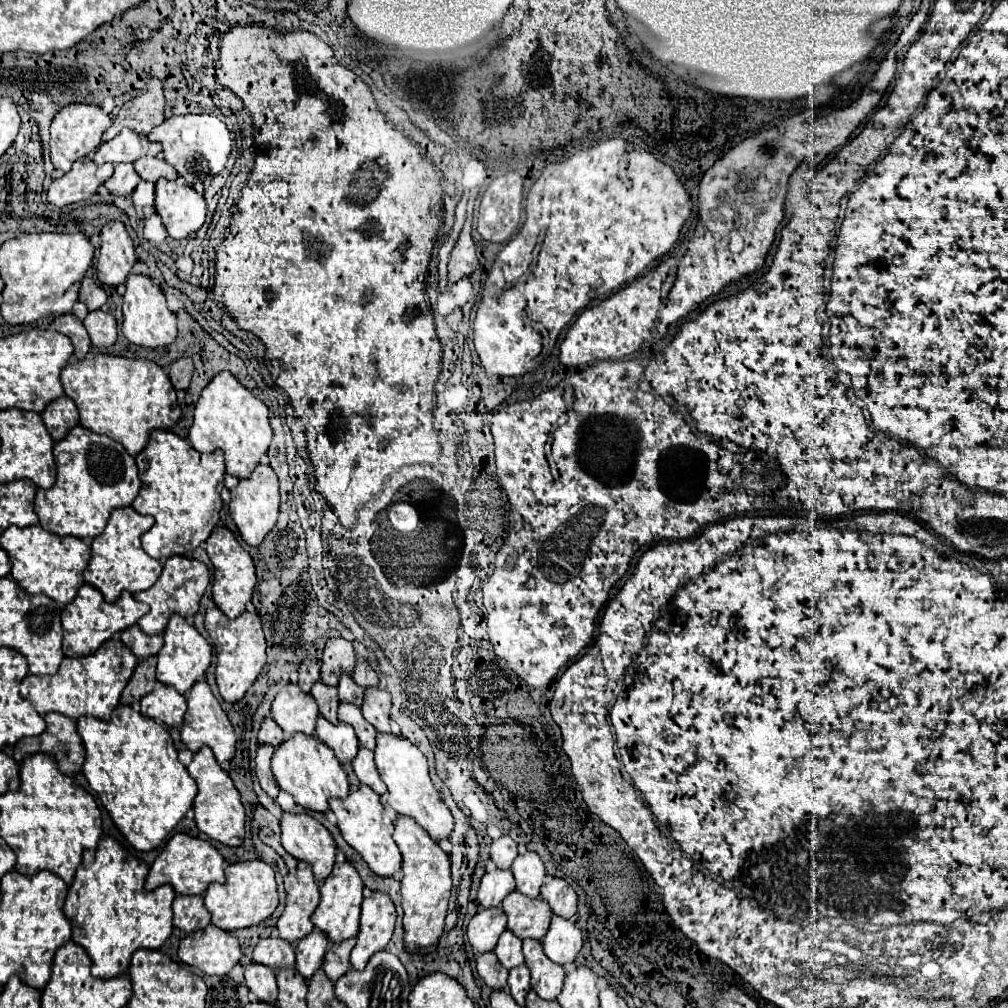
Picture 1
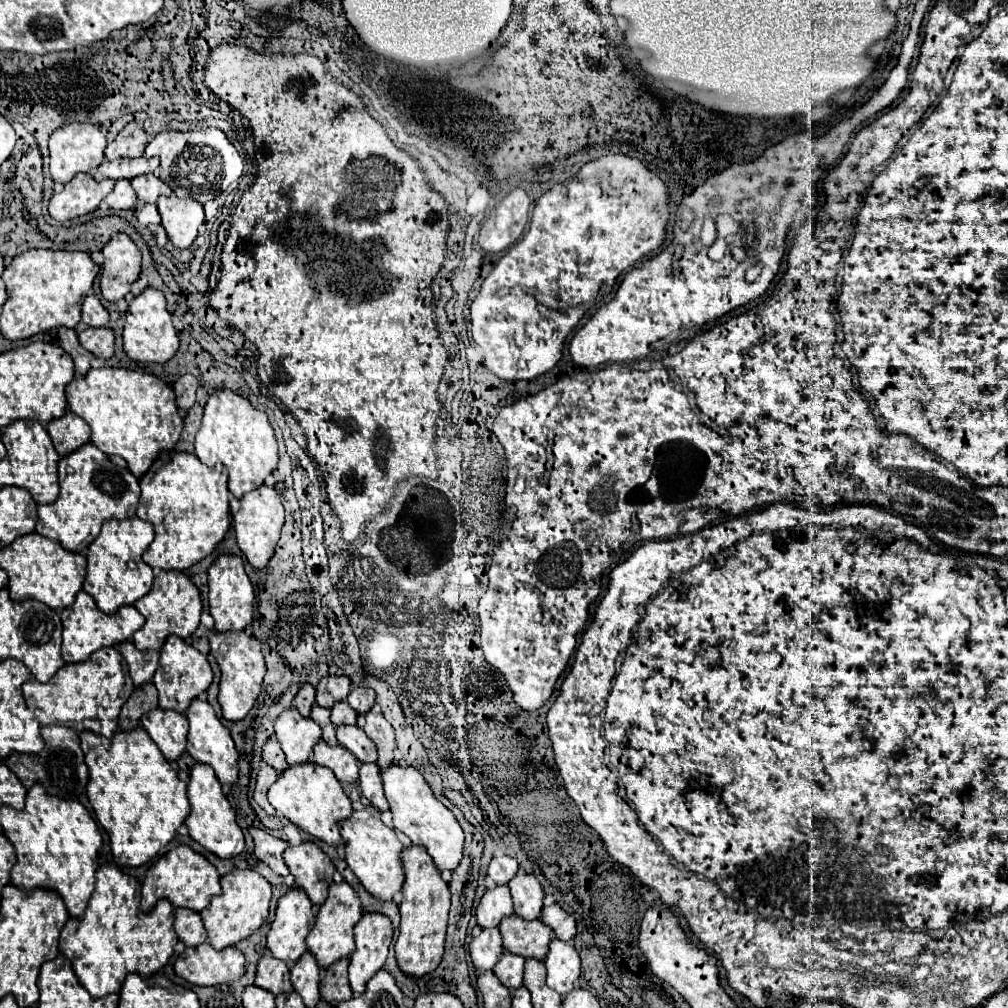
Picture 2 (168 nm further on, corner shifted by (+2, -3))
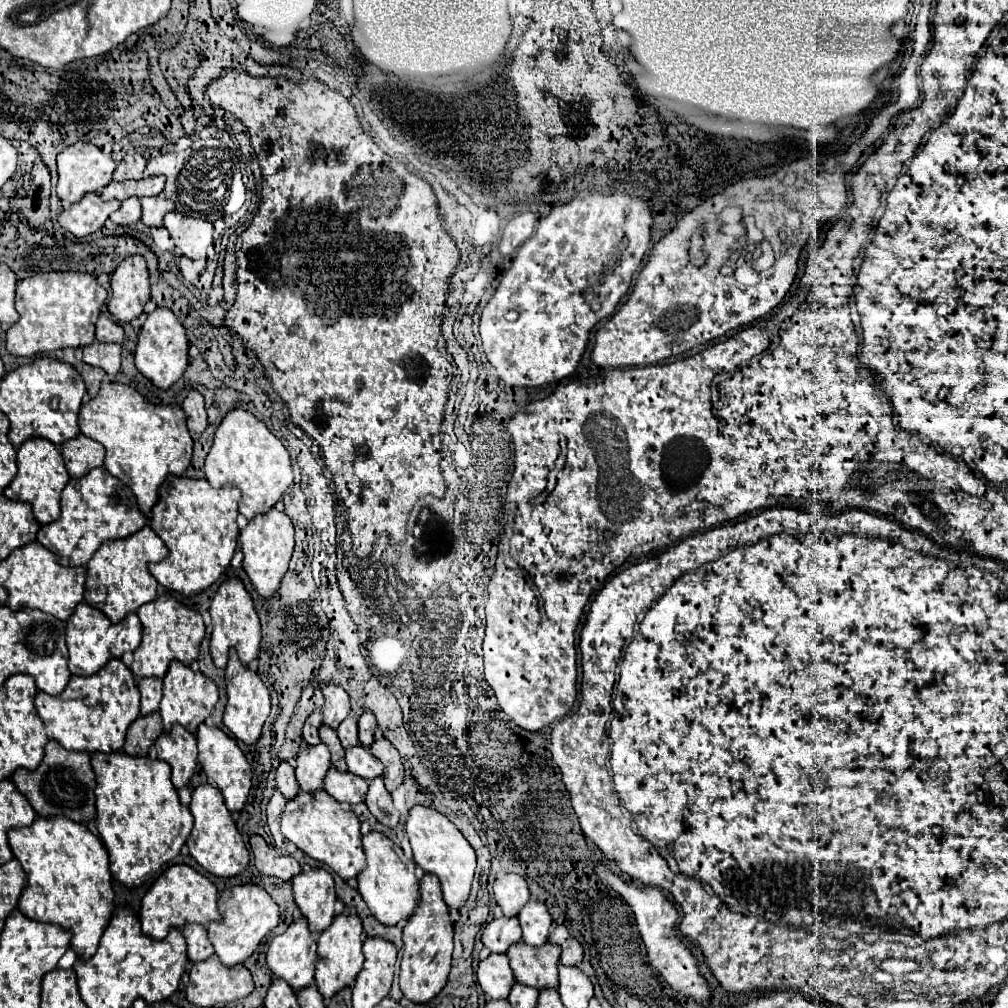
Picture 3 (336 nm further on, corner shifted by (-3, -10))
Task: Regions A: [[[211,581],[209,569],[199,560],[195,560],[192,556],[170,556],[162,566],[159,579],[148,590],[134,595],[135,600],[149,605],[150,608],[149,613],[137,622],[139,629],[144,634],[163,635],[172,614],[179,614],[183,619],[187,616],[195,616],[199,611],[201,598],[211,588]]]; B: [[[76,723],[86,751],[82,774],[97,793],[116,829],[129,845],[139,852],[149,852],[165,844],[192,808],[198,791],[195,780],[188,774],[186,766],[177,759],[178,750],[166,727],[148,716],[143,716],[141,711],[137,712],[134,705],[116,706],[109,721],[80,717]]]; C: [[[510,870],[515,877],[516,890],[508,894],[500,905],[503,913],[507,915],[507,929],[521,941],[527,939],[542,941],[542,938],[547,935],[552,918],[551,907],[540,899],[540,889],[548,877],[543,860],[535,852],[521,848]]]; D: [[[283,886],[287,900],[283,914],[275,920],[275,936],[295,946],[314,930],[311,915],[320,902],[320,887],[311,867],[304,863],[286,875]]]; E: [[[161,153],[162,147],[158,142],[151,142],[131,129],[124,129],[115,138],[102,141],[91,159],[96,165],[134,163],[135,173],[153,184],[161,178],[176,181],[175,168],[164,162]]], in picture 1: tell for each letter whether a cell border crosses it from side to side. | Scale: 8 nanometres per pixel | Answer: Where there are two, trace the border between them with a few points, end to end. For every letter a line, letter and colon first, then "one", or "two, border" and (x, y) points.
A: one
B: one
C: two, border (516, 888), (520, 893), (532, 899), (539, 897)
D: one
E: two, border (160, 154), (142, 156), (133, 162)

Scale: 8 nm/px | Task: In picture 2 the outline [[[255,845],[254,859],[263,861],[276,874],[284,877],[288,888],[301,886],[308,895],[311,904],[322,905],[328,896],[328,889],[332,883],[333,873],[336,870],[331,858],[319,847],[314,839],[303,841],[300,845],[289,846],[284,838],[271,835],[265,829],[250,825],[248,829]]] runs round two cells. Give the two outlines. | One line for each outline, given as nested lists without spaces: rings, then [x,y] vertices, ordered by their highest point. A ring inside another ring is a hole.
[[[250,825],[248,829],[255,845],[254,859],[263,861],[276,874],[284,877],[285,884],[288,888],[296,886],[296,881],[289,871],[289,867],[283,860],[283,853],[288,849],[288,843],[284,838],[271,835],[265,829],[259,829]]]
[[[310,839],[295,847],[288,846],[283,853],[283,860],[289,867],[296,886],[305,890],[311,904],[322,905],[327,899],[336,868],[317,841]]]

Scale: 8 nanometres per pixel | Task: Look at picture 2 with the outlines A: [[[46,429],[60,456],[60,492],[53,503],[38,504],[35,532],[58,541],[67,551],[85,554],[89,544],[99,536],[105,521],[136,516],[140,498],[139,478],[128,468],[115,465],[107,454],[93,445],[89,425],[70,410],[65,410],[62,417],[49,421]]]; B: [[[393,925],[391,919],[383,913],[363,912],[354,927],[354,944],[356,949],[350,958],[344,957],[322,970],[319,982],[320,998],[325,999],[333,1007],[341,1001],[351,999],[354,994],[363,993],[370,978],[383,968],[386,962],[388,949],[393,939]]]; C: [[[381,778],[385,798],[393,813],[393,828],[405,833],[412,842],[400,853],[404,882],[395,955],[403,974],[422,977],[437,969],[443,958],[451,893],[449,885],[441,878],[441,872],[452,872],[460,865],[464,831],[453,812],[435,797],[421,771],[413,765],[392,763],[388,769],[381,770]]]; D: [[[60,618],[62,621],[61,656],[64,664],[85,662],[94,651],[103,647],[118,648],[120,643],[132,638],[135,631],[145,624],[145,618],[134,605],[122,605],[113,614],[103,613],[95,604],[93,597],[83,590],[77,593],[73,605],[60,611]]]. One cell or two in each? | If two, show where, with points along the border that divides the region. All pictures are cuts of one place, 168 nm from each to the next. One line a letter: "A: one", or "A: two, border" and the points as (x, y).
A: two, border (90, 442), (84, 442), (60, 457)
B: two, border (350, 958), (347, 977), (349, 988), (354, 993)
C: two, border (412, 844), (421, 845), (440, 872)
D: one

